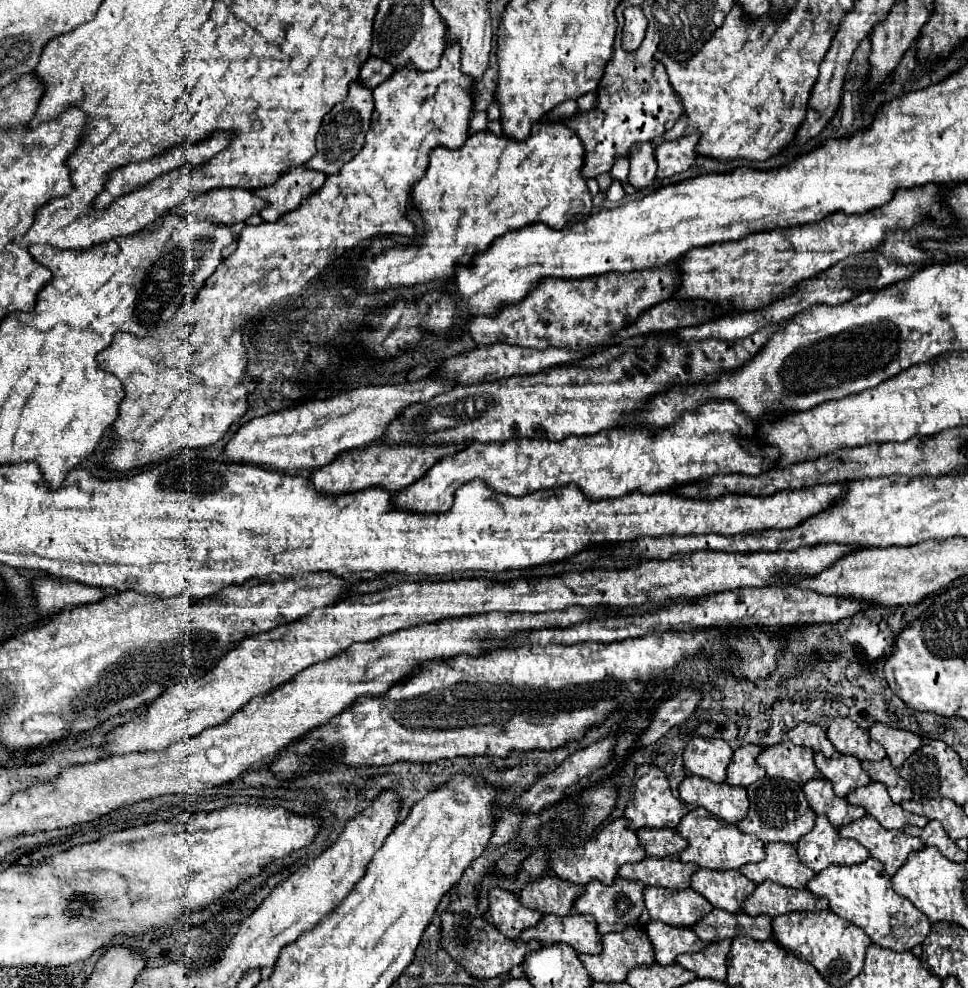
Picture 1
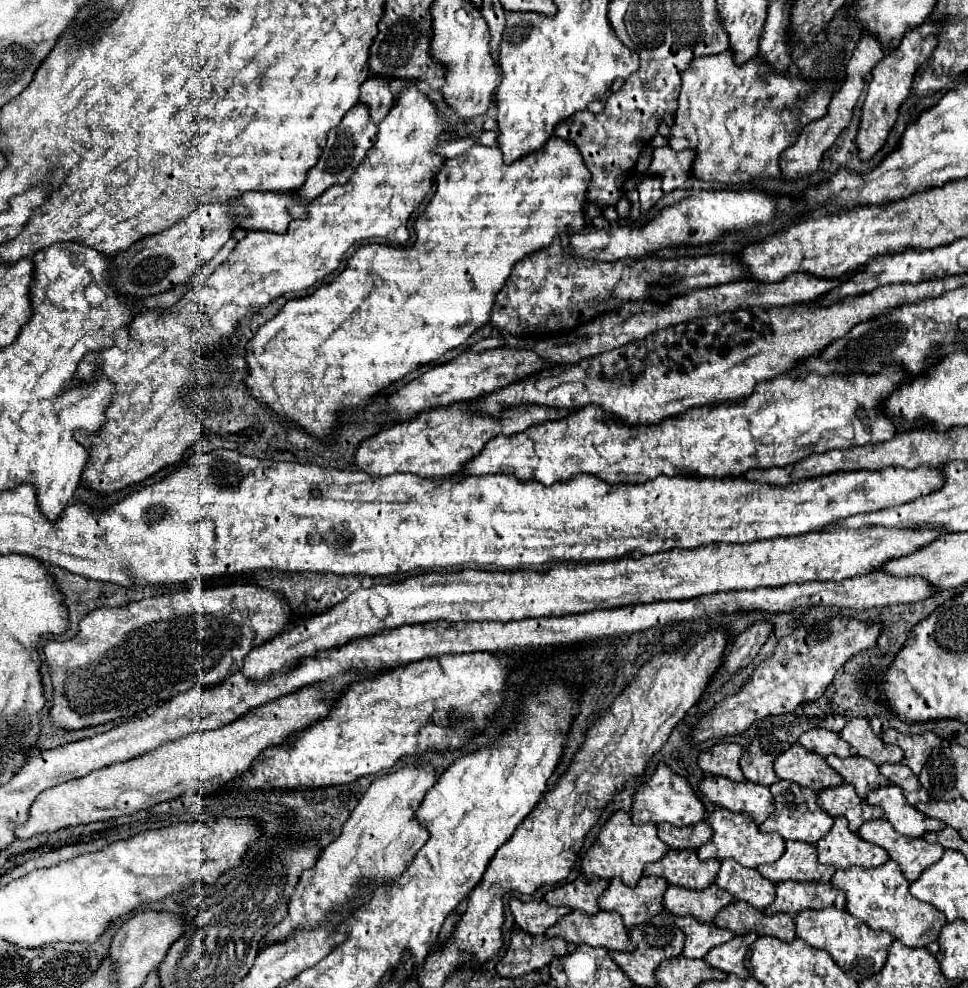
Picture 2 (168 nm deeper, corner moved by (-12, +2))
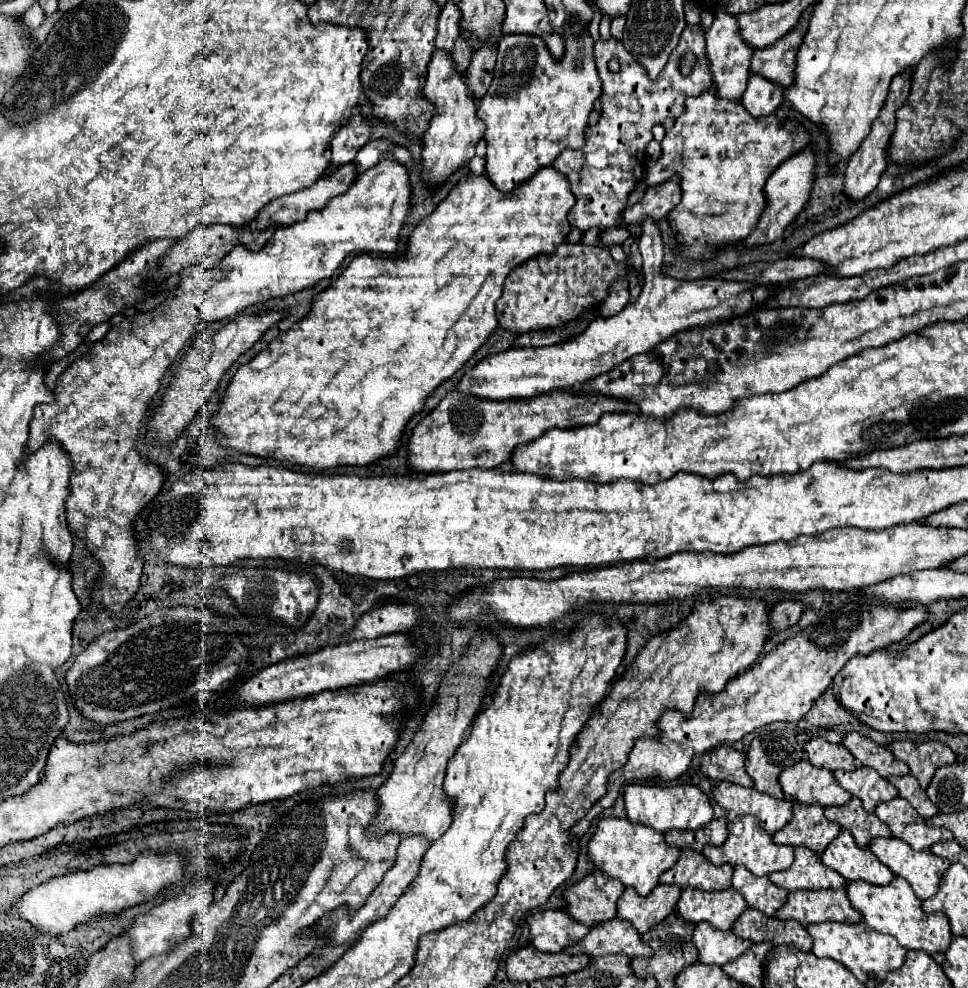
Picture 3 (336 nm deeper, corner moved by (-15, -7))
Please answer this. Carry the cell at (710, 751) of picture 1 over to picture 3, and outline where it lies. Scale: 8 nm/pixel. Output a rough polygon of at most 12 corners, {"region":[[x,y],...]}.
{"region":[[718,746],[700,768],[712,782],[754,786],[744,752]]}

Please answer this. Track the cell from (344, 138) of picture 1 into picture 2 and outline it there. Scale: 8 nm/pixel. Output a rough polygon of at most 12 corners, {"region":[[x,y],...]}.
{"region":[[357,103],[329,131],[301,193],[345,183],[373,147],[377,125]]}

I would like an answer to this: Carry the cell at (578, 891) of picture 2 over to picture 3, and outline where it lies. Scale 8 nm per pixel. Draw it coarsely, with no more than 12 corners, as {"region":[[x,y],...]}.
{"region":[[594,870],[564,890],[566,912],[596,926],[616,918],[624,884]]}

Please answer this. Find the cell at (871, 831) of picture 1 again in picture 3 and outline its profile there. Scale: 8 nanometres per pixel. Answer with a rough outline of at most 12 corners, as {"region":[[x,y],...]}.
{"region":[[876,838],[870,850],[920,900],[938,892],[946,858],[904,840]]}

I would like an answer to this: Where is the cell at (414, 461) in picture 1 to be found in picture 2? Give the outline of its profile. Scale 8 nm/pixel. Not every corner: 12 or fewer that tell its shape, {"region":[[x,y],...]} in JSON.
{"region":[[429,409],[365,439],[369,477],[459,473],[497,435],[561,419],[517,409],[501,421]]}

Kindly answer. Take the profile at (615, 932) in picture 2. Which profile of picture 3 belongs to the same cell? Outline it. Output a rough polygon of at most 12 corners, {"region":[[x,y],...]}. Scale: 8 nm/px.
{"region":[[620,918],[594,926],[566,954],[650,956],[652,948]]}

